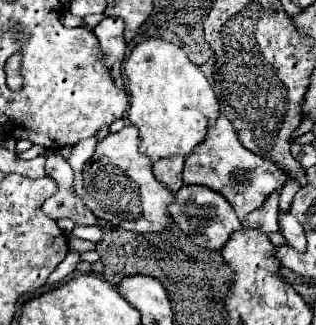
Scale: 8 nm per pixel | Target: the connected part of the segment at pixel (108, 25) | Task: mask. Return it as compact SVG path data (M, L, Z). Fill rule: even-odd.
M103 18L93 28L93 32L97 34L97 38L101 42L103 62L109 68L111 78L113 78L113 82L115 82L117 88L123 88L123 78L121 78L123 72L121 72L121 66L123 66L125 50L127 50L127 44L123 40L123 30L125 30L125 24L119 18Z

